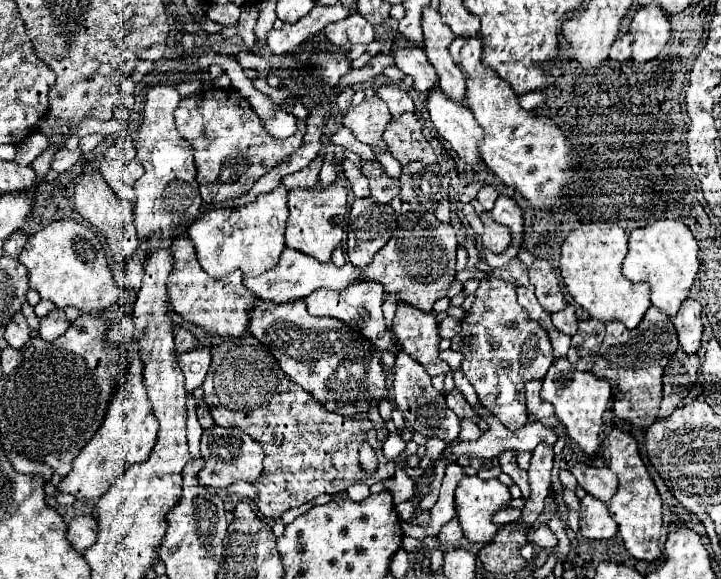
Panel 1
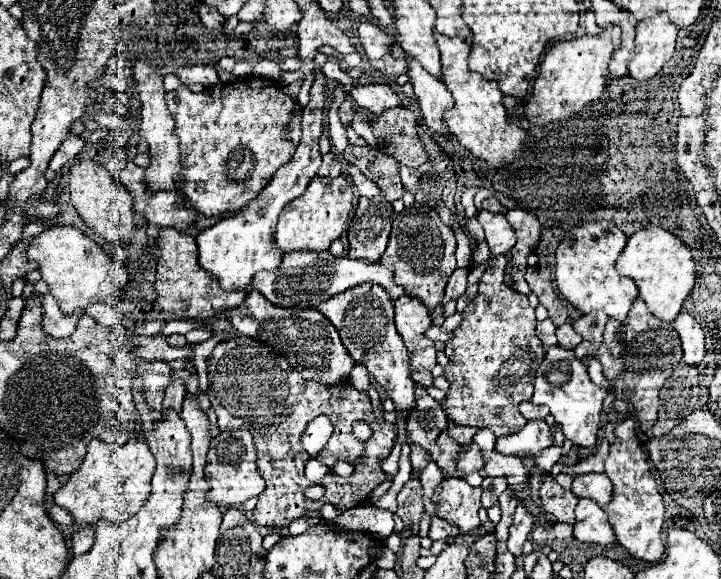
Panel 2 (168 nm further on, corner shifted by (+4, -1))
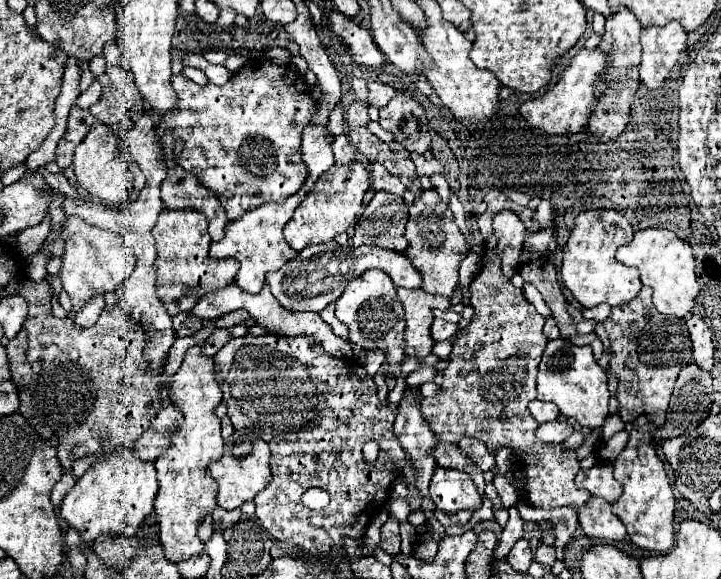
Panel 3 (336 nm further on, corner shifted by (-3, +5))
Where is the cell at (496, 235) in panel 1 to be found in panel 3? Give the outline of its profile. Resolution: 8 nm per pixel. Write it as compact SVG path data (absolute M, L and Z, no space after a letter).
M505 209L493 215L493 233L499 239L499 245L493 249L493 253L503 261L503 273L511 277L519 269L519 255L527 229L513 211Z

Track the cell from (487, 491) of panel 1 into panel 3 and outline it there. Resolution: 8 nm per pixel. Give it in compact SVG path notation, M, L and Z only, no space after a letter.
M437 467L429 485L429 495L437 509L445 513L457 513L461 509L475 511L481 505L481 497L471 477L461 471Z

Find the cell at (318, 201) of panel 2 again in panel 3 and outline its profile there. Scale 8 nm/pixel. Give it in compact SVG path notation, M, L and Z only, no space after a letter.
M353 161L341 167L333 165L317 179L317 185L313 185L313 189L295 209L293 217L285 225L285 241L295 251L301 251L307 245L325 243L331 241L335 235L345 233L347 227L355 221L369 187L369 169L363 163Z

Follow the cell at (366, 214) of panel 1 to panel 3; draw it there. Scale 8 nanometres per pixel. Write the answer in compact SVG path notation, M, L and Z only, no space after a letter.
M377 191L355 225L353 245L381 245L403 253L409 247L409 241L405 239L407 219L409 209L403 197Z

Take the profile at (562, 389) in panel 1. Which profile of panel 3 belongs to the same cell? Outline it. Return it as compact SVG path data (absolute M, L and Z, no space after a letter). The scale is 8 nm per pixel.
M553 339L547 343L543 359L539 363L537 377L537 399L553 401L561 415L567 419L573 417L583 427L595 429L601 427L609 415L609 391L607 391L607 373L595 361L591 347L577 347L565 339Z

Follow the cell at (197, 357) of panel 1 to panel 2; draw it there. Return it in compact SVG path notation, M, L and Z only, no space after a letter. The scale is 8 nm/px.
M172 379L172 383L168 385L166 389L166 395L164 395L164 407L172 407L180 413L180 407L184 403L184 395L186 395L186 385L182 379Z

